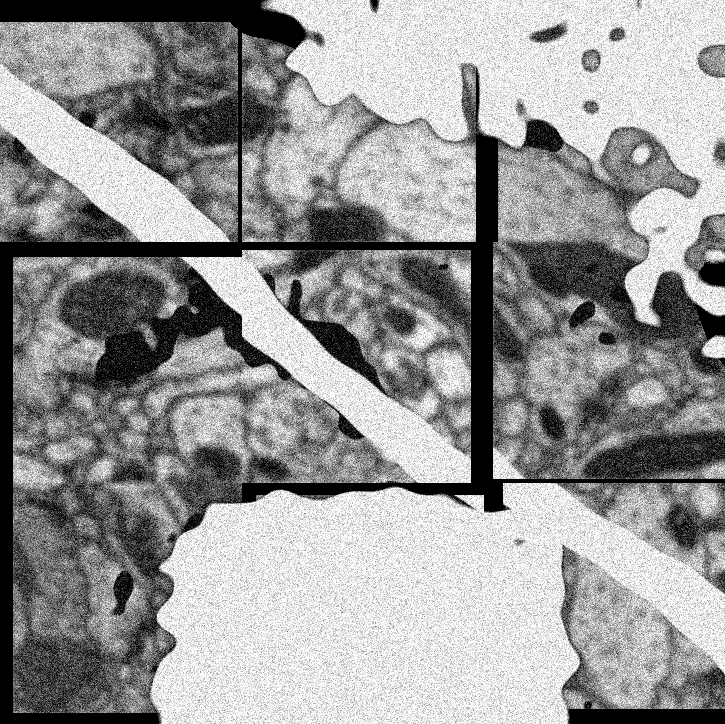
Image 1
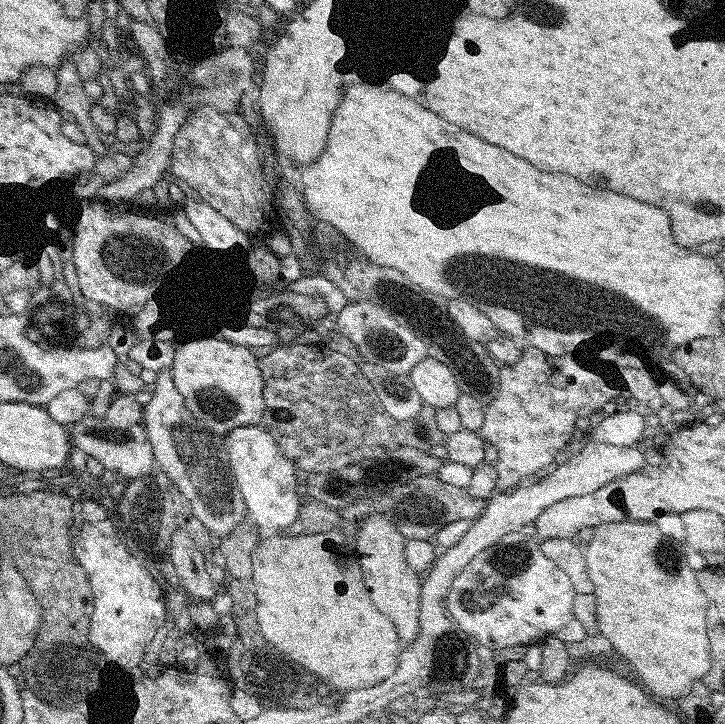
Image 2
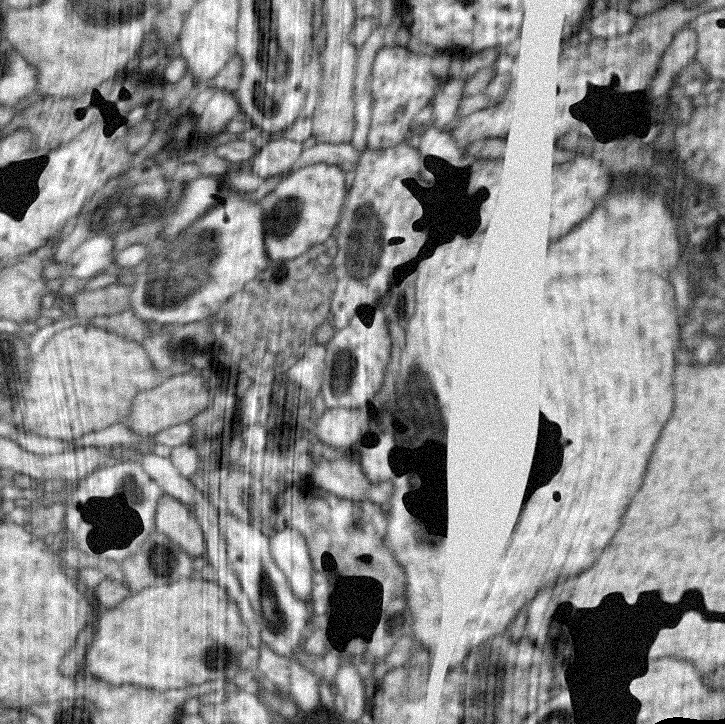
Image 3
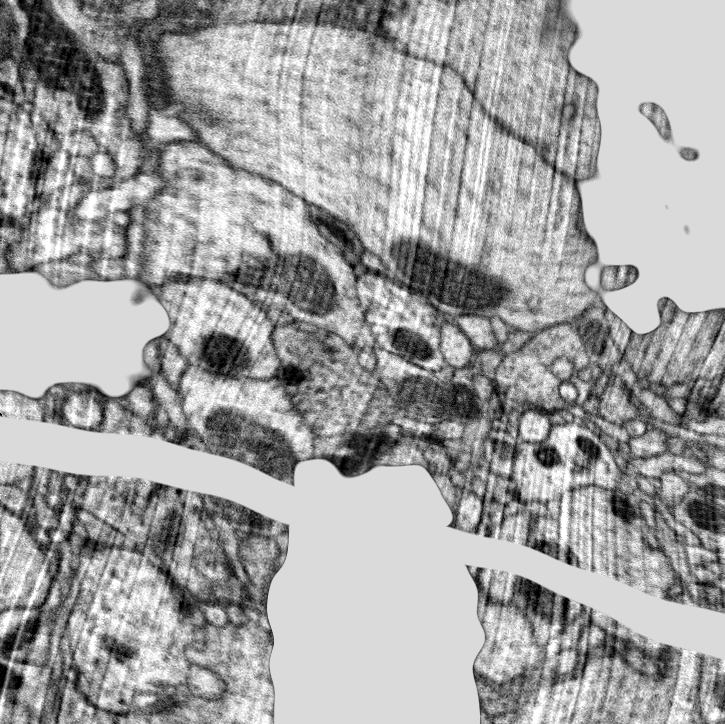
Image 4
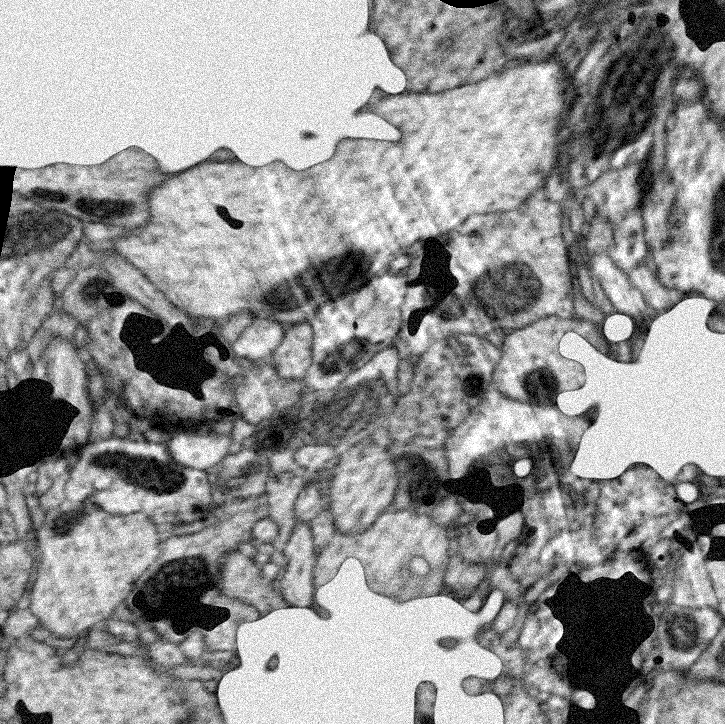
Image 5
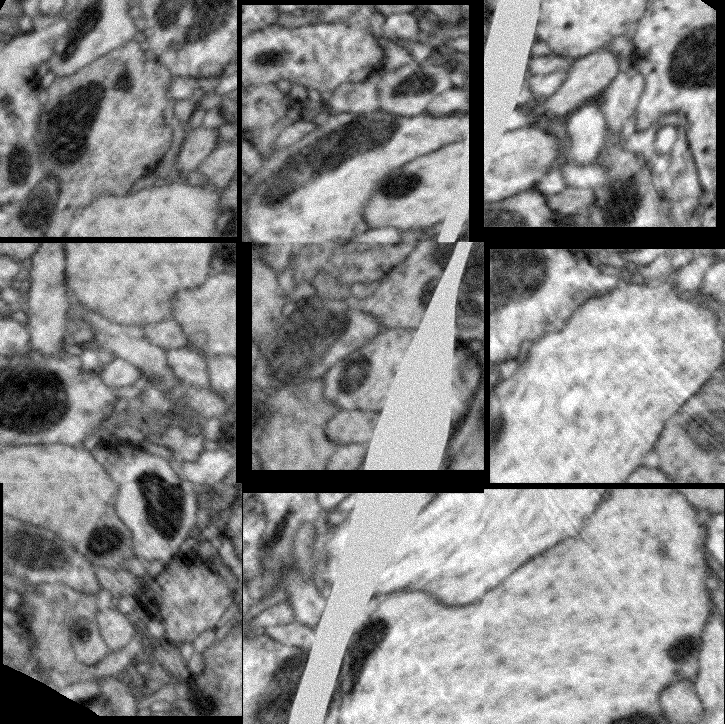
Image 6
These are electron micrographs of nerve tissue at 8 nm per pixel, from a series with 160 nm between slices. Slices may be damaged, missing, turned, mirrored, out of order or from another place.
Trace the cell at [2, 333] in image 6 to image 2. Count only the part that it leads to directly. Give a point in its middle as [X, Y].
[511, 596]

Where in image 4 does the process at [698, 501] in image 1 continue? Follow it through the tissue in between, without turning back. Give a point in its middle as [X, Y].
[675, 486]

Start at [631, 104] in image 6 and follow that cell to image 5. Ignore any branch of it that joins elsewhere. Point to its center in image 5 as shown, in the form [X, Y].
[653, 296]

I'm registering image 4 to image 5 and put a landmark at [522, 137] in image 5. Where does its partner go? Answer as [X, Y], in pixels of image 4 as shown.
[172, 91]

